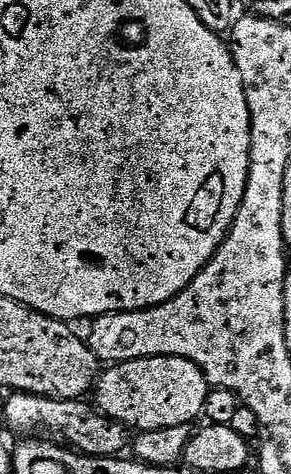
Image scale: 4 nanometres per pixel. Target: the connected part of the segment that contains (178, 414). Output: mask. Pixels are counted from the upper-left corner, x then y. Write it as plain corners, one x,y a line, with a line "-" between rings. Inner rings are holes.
149,356
109,365
94,381
92,403
109,420
120,422
131,430
147,432
148,430
164,430
164,426
193,425
194,419
201,414
202,407
206,404
206,395
211,395
211,392
212,389
202,372
192,362
175,356

